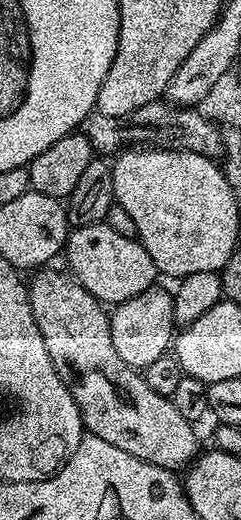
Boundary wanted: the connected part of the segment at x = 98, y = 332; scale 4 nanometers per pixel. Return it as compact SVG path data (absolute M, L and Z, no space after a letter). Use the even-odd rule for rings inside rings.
M39 269L31 277L35 278L29 279L30 307L40 336L44 336L44 348L56 372L68 379L78 411L82 413L83 427L89 433L97 434L100 440L108 440L108 444L120 448L120 452L128 452L128 456L136 456L148 464L156 464L171 472L185 471L200 453L198 434L194 431L197 430L195 423L184 420L184 416L176 412L170 399L160 396L160 392L152 392L145 377L135 367L124 364L116 347L112 345L112 328L107 307L92 297L77 278L54 269Z

